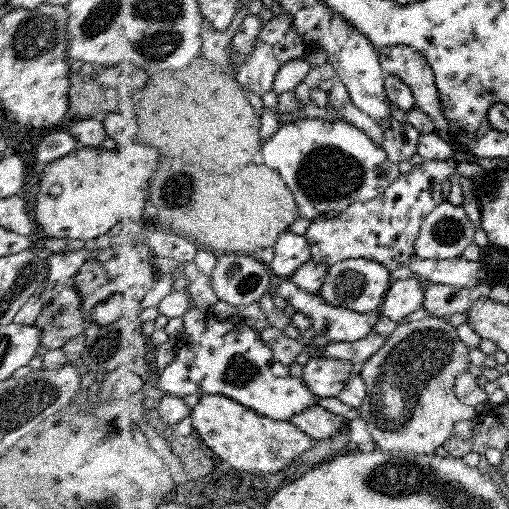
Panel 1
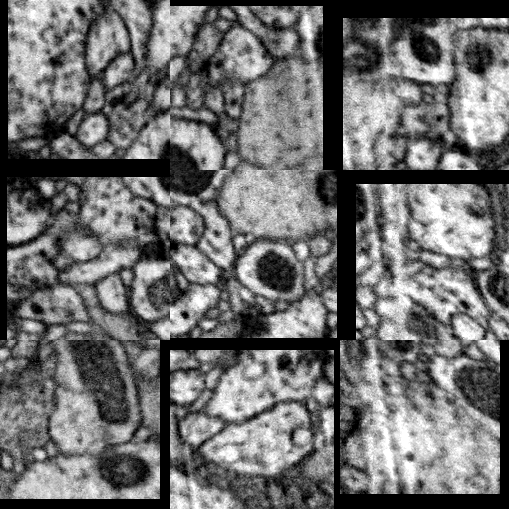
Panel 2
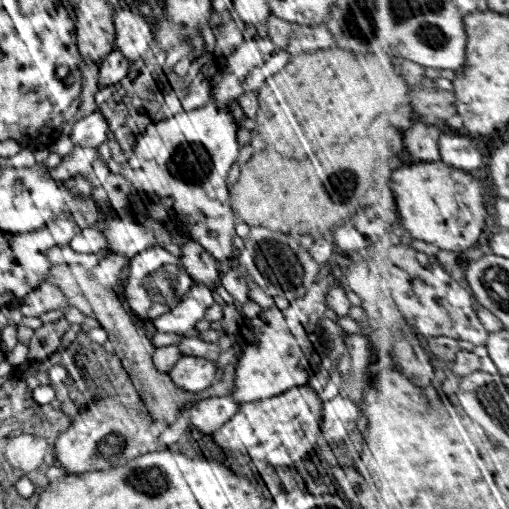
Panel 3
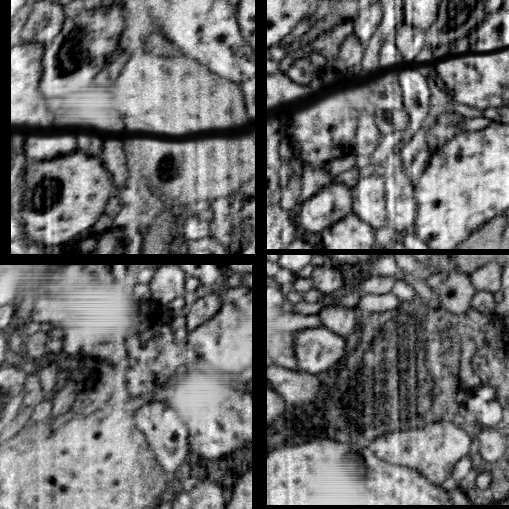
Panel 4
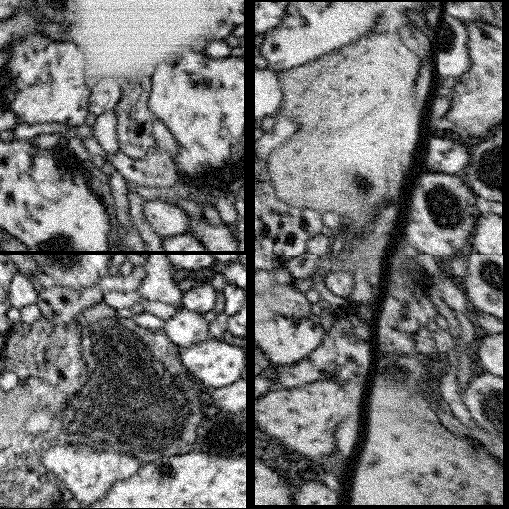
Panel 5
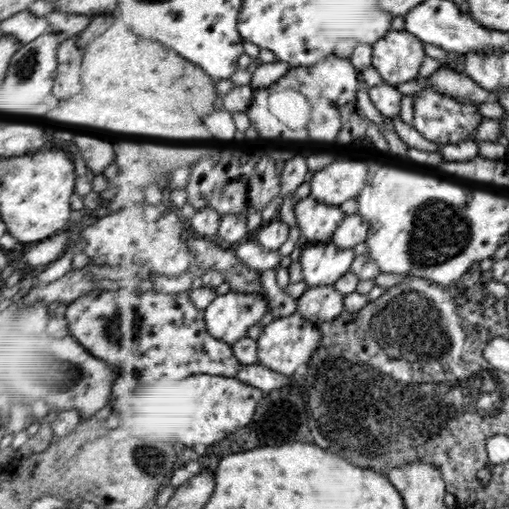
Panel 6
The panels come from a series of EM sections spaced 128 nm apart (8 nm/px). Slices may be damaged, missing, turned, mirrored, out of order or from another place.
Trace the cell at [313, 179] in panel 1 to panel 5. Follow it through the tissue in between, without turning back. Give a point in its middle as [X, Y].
[203, 103]

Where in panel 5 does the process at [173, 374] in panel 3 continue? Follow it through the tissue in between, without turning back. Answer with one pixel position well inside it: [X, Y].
[219, 363]

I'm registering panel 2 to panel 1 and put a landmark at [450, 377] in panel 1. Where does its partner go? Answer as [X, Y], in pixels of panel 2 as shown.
[48, 367]

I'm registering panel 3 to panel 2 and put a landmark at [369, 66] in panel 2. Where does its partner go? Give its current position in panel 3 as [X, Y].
[366, 49]

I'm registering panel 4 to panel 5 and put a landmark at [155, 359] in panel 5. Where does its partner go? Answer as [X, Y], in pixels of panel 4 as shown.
[366, 342]

